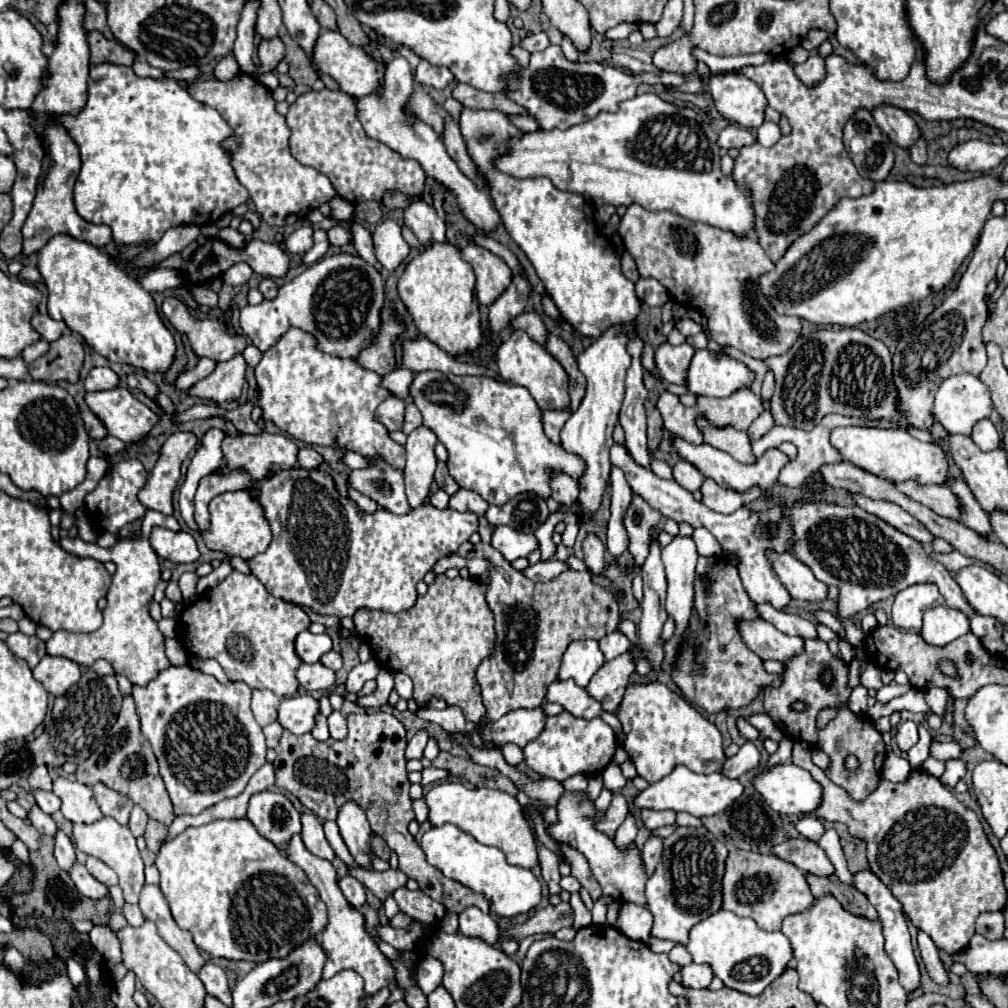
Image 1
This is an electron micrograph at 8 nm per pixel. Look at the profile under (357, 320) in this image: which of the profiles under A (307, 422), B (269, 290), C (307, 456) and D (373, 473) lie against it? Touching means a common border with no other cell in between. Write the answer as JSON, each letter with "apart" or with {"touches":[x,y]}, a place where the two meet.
{"A":{"touches":[315,343]},"B":{"touches":[274,297]},"C":"apart","D":"apart"}

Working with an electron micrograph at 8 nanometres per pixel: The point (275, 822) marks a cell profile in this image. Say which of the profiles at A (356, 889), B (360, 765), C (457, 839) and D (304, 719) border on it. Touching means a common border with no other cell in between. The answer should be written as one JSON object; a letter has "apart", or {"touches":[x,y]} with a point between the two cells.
{"A":"apart","B":{"touches":[284,792]},"C":"apart","D":"apart"}

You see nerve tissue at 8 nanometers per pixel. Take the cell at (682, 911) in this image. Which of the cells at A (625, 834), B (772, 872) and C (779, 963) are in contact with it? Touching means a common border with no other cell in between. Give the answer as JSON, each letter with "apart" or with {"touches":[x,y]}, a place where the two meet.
{"A":"apart","B":{"touches":[722,877]},"C":{"touches":[699,922]}}

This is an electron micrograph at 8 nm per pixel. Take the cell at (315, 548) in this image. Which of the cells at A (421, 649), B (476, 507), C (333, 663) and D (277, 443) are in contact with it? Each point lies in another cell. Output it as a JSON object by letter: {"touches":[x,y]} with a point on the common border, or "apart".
{"A":{"touches":[385,611]},"B":{"touches":[464,511]},"C":"apart","D":{"touches":[274,473]}}

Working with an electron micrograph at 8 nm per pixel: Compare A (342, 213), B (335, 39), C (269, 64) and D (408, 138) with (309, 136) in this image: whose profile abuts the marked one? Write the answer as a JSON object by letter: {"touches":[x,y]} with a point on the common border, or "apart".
{"A":{"touches":[344,199]},"B":{"touches":[348,93]},"C":"apart","D":{"touches":[384,142]}}

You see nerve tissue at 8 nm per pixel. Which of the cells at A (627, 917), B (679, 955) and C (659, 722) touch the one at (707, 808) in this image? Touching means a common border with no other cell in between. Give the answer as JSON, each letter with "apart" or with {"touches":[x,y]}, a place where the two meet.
{"A":"apart","B":"apart","C":{"touches":[686,768]}}

